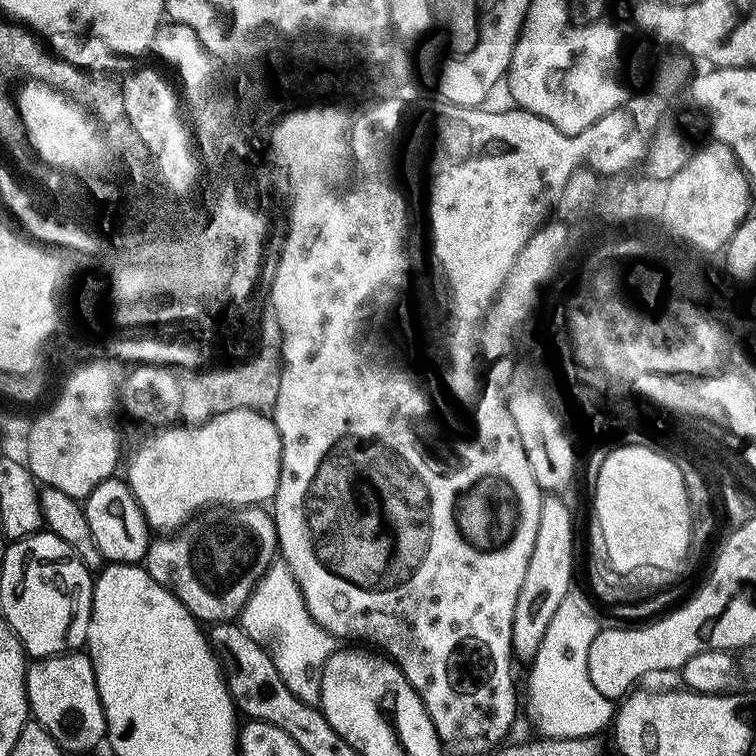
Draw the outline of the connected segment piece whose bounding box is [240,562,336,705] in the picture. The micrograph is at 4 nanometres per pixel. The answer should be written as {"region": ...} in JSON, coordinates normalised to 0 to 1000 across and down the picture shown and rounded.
{"region":[[[374,745],[356,747],[345,762],[323,799],[317,825],[327,832],[329,840],[358,836],[362,844],[361,873],[380,911],[401,931],[419,933],[423,923],[421,888],[443,862],[444,847],[409,813],[393,772]]]}

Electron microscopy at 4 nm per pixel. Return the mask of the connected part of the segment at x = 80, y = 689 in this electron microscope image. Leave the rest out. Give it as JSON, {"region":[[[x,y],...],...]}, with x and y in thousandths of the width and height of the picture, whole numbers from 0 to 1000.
{"region":[[[97,860],[77,868],[44,872],[32,886],[41,951],[54,958],[86,996],[116,995],[140,974],[138,939],[127,917],[127,893],[115,861]]]}

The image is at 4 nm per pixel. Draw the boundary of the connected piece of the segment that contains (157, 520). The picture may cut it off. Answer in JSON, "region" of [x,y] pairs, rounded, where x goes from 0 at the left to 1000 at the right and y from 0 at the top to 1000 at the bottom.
{"region":[[[320,538],[287,545],[265,561],[237,558],[229,566],[212,566],[198,573],[176,595],[169,608],[167,639],[196,688],[197,700],[222,706],[276,669],[344,669],[364,657],[373,585],[358,549],[349,546],[348,550],[347,545],[337,538]]]}

